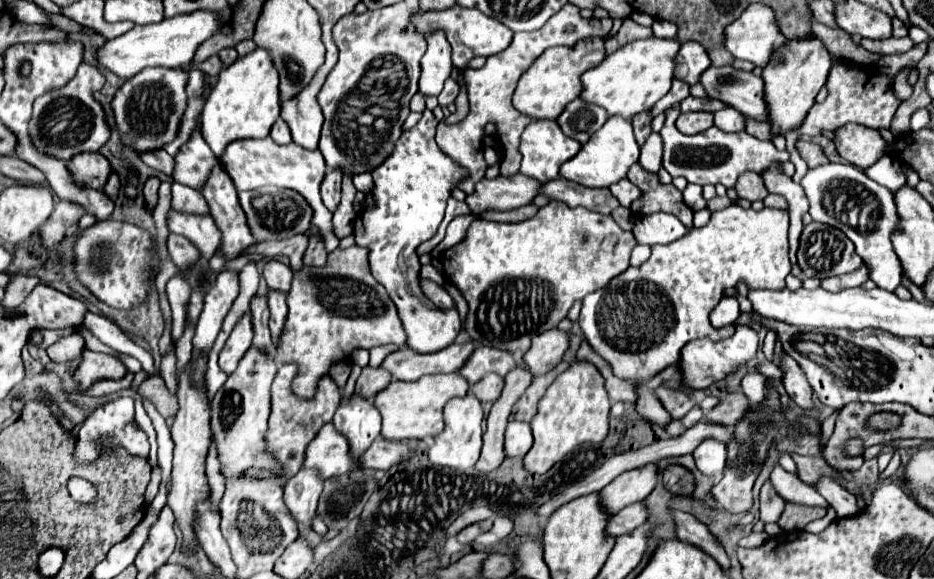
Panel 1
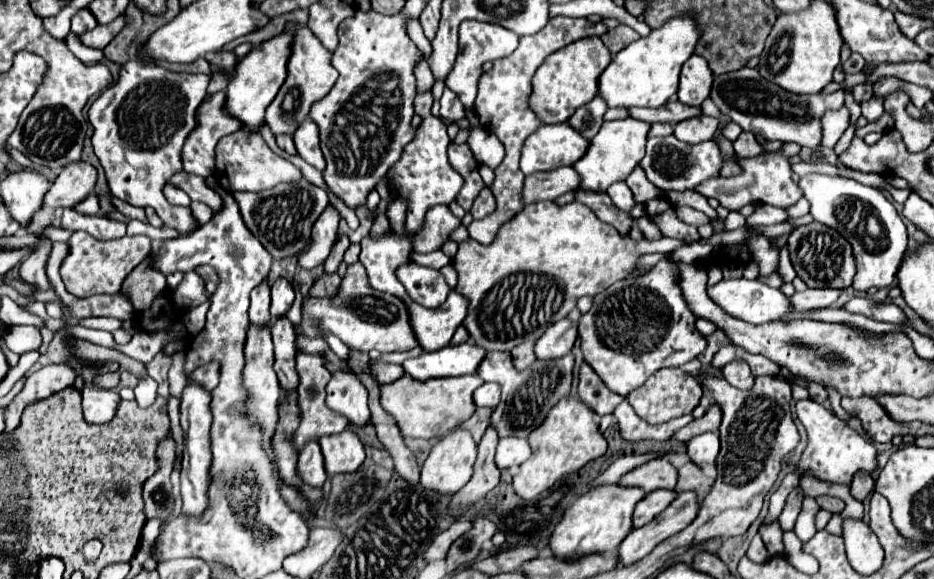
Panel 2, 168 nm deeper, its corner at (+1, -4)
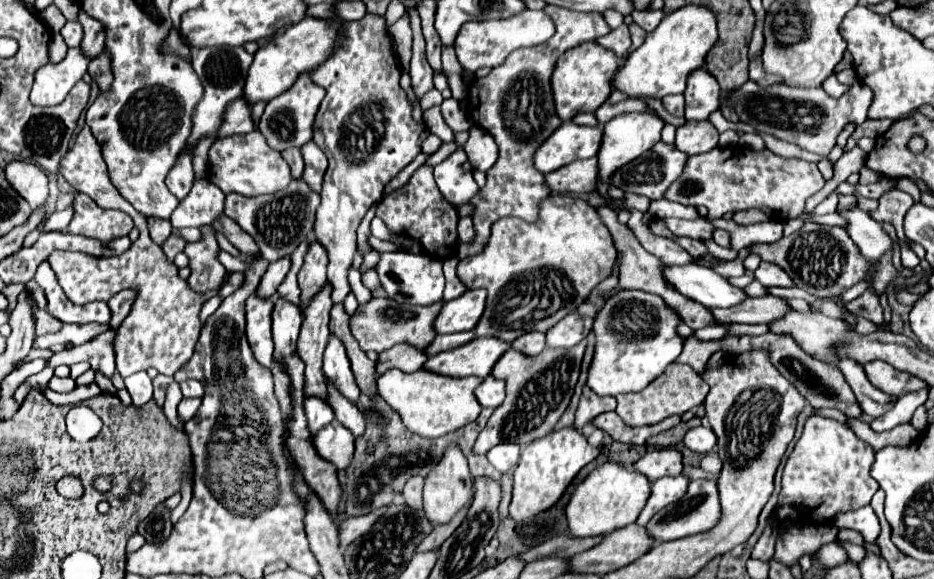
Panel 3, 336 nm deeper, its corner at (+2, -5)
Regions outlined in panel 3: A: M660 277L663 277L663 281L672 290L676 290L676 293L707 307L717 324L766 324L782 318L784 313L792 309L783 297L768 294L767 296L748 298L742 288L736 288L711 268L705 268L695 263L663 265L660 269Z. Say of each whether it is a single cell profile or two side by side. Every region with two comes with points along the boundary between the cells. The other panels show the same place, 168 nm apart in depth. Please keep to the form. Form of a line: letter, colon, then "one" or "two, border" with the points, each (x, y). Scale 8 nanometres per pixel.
A: two, border (747, 298), (729, 307), (708, 308)

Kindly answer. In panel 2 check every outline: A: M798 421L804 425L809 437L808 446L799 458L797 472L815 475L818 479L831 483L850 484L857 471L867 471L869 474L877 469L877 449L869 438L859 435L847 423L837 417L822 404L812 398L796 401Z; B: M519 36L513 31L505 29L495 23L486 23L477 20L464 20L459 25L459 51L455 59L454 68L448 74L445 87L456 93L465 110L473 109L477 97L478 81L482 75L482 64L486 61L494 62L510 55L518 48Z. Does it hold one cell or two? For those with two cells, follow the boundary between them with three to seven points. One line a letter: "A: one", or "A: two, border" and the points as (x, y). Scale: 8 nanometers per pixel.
A: one
B: one

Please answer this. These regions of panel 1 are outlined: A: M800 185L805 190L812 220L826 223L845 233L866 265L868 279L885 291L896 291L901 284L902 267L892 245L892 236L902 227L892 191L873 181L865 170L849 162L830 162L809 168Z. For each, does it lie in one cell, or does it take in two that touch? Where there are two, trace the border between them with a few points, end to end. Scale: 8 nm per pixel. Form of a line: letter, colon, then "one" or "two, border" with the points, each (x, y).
A: one

